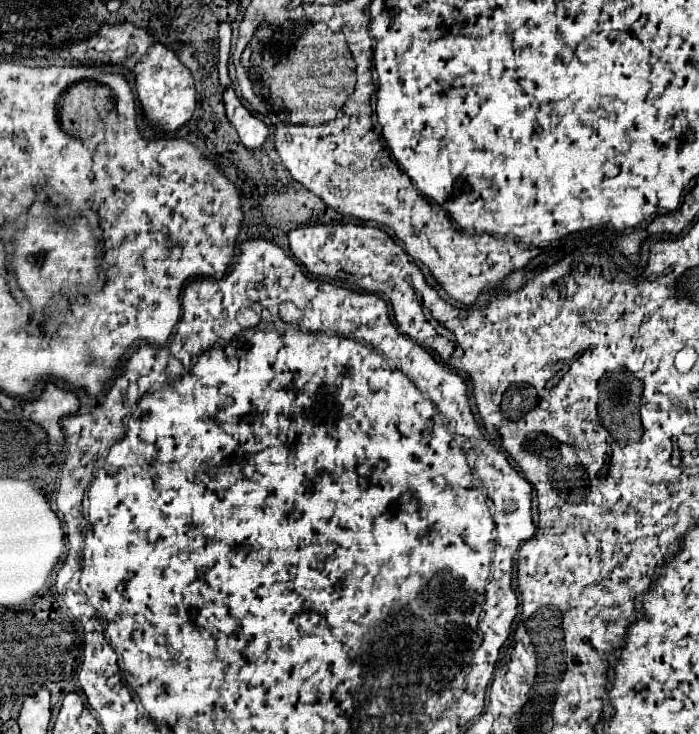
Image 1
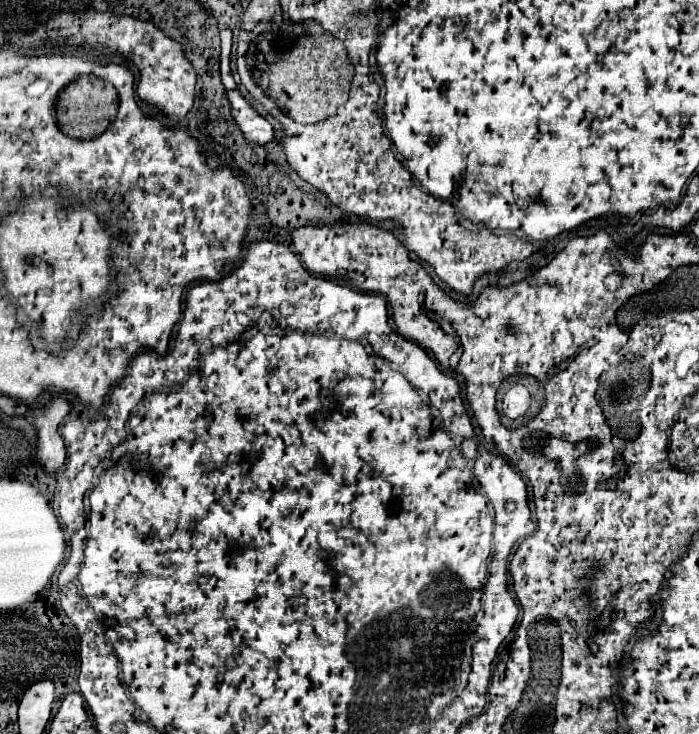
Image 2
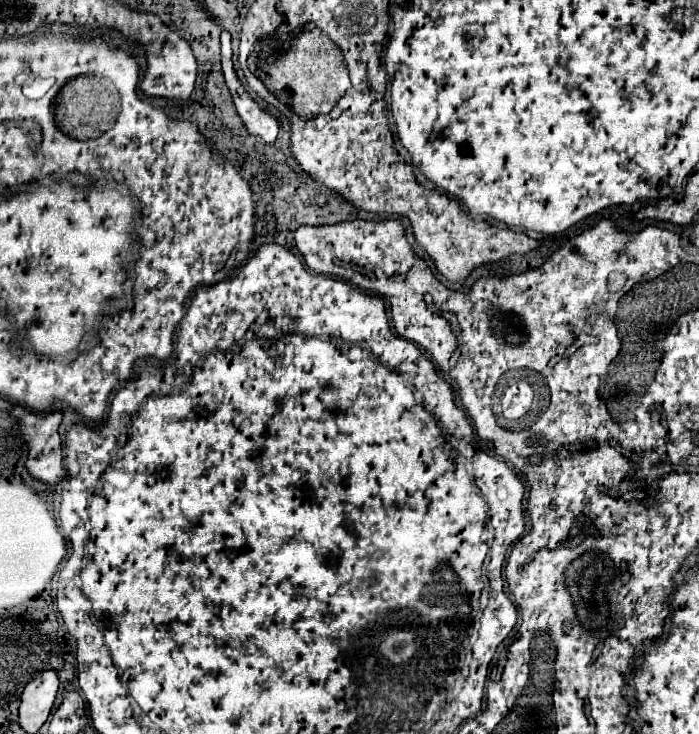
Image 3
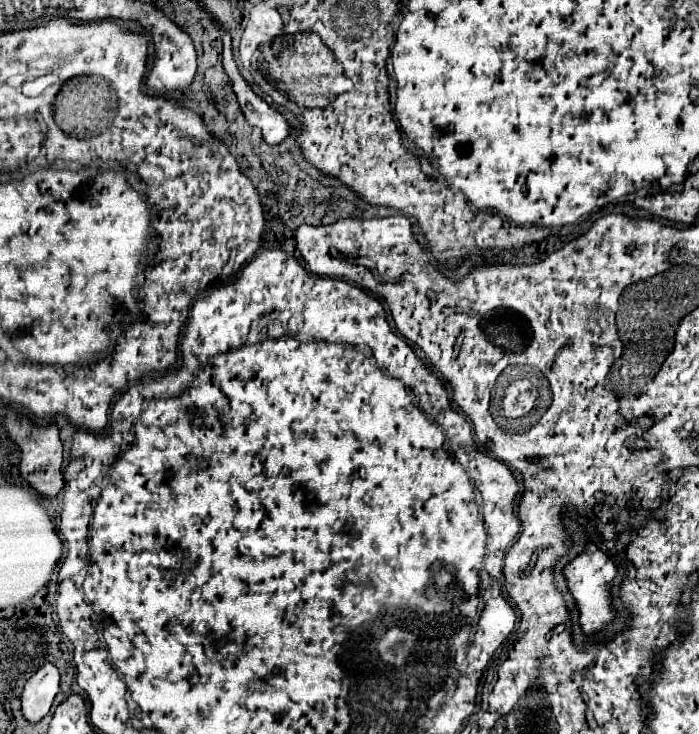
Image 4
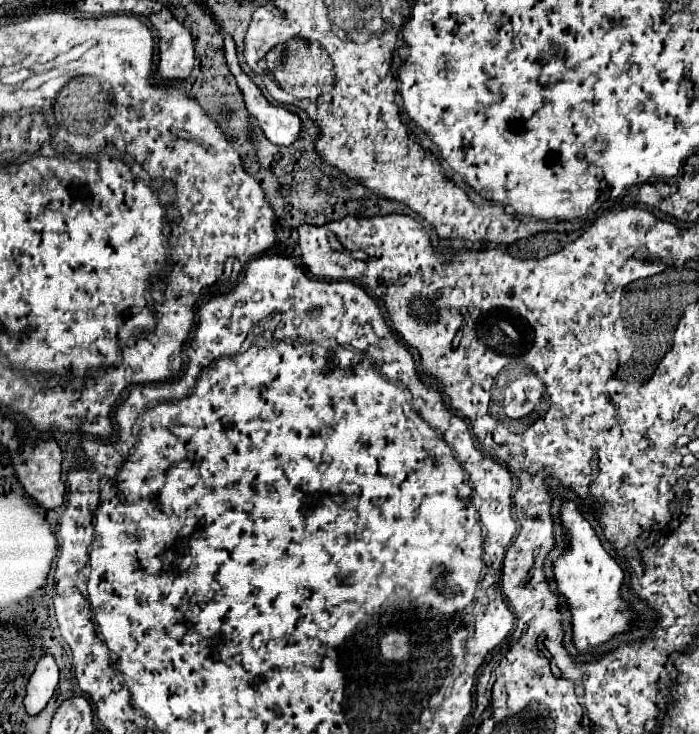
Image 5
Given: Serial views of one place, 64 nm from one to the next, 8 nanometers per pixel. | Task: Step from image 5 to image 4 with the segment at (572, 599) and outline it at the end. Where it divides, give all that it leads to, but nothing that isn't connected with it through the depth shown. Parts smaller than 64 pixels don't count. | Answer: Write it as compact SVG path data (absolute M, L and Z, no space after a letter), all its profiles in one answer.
M590 544L584 554L580 554L574 562L570 562L564 568L564 576L568 580L568 588L578 604L580 626L582 626L584 634L594 634L594 632L602 630L614 618L614 610L610 606L610 592L608 592L610 580L616 576L616 566L612 564L612 560L602 550L598 550L594 544Z

